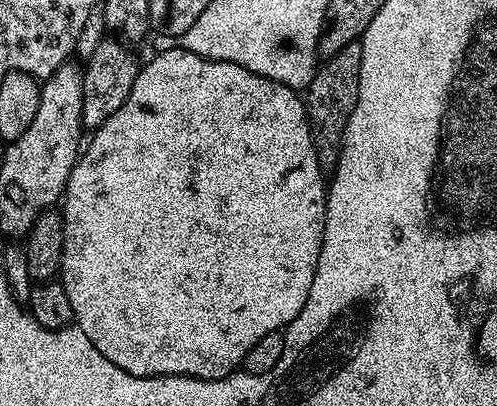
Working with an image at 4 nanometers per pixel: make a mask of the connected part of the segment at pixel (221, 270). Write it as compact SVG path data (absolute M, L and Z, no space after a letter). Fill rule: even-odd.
M178 46L155 52L148 64L144 63L139 69L137 78L133 82L133 90L129 90L129 98L125 98L125 106L117 110L103 123L100 128L94 129L82 149L79 160L73 166L67 189L63 192L61 211L63 213L63 257L59 263L58 279L61 281L65 294L69 294L69 306L73 306L74 323L83 331L85 338L113 362L121 370L134 376L196 376L202 380L216 380L231 375L242 365L245 354L253 350L256 342L261 342L265 334L286 329L301 314L305 306L305 298L309 298L309 286L313 286L313 274L317 270L317 258L321 254L321 242L325 230L325 210L327 209L327 184L325 170L319 164L315 153L315 143L309 130L307 121L307 106L304 97L296 89L281 86L281 82L273 82L261 74L253 74L253 70L245 70L245 66L237 66L233 62L224 60L206 60L204 56L193 54L189 50Z

